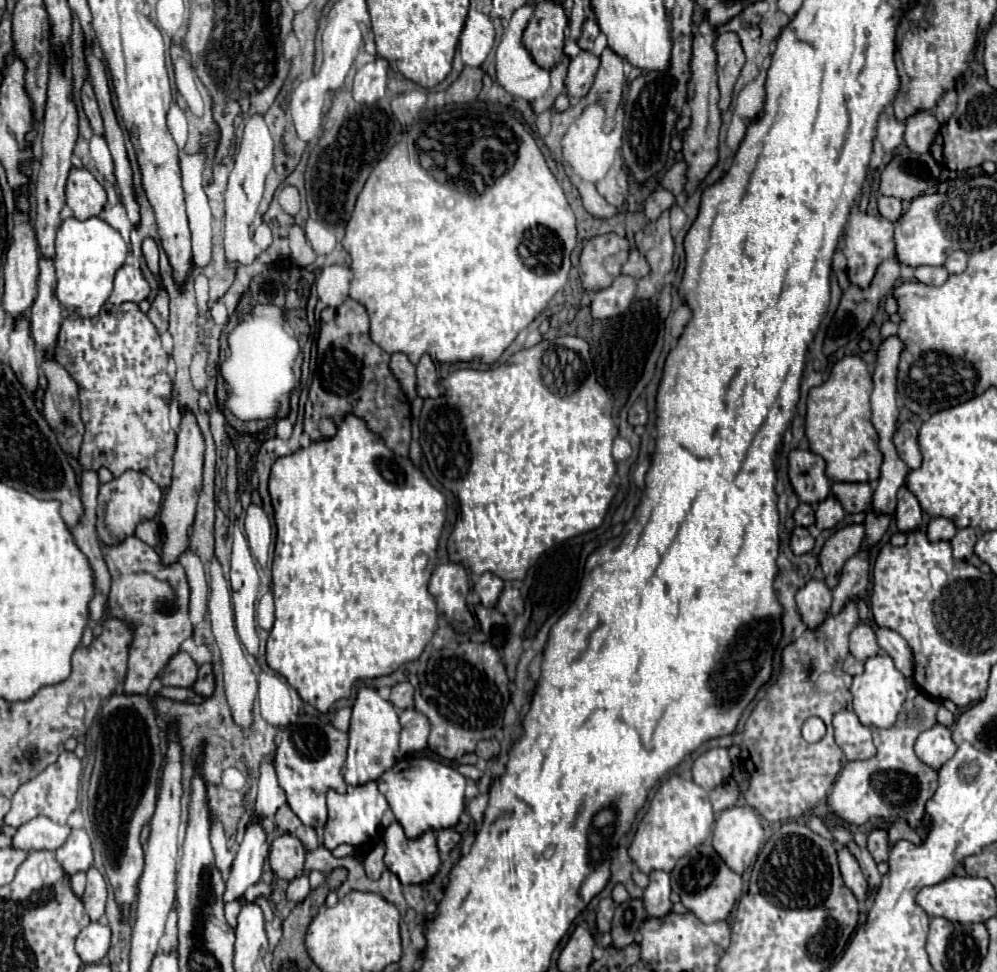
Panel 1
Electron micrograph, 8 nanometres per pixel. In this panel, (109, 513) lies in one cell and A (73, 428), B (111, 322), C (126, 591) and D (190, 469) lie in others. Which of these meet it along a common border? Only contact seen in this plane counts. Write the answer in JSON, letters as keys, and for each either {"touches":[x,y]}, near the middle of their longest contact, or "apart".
{"A":"apart","B":{"touches":[143,473]},"C":{"touches":[117,543]},"D":{"touches":[161,504]}}

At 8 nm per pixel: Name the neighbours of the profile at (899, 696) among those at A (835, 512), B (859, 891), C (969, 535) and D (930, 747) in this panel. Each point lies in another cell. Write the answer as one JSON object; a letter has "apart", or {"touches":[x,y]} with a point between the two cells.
{"A":"apart","B":"apart","C":"apart","D":"apart"}

